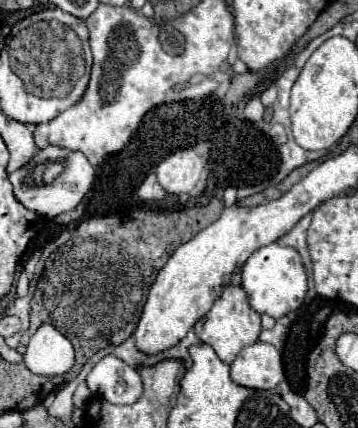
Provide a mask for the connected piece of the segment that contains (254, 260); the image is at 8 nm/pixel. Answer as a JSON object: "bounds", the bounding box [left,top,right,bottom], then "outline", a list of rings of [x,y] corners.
{"bounds":[241,243,307,319],"outline":[[[269,243],[253,251],[241,269],[241,277],[243,277],[241,287],[249,297],[249,305],[257,313],[265,313],[273,319],[281,319],[289,311],[299,309],[307,293],[307,275],[299,253],[295,253],[295,249],[281,247],[279,243]]]}

